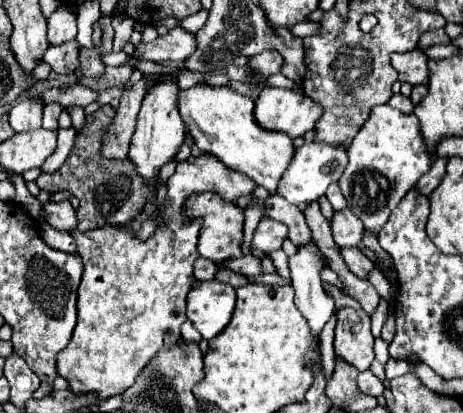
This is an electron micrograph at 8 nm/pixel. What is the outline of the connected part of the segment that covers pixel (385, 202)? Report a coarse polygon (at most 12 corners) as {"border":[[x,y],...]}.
{"border":[[375,106],[339,180],[379,234],[431,166],[417,116]]}

